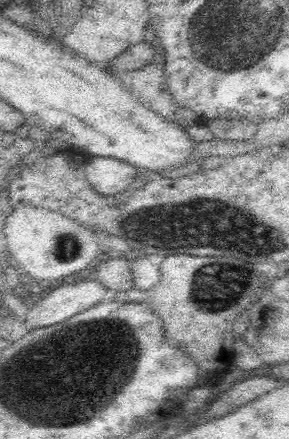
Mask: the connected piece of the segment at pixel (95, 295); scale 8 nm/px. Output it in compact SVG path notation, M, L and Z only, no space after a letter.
M95 277L86 279L86 283L78 285L62 285L42 297L21 319L30 327L48 327L56 325L73 315L87 311L104 300L108 289Z

